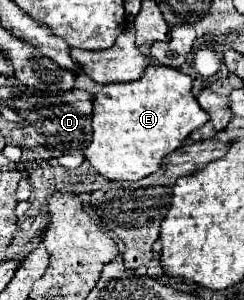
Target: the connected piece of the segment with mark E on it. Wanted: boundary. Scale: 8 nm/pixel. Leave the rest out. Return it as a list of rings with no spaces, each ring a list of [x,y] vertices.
[[[150,65],[142,79],[132,83],[104,85],[94,99],[94,139],[86,149],[86,159],[94,171],[110,181],[138,181],[160,169],[166,155],[176,151],[188,135],[208,121],[208,113],[192,95],[192,79],[174,67]]]

